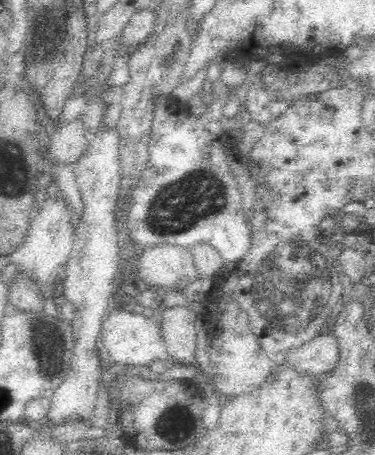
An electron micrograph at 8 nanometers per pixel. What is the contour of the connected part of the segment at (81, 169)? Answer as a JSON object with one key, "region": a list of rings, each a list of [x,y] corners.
{"region":[[[103,119],[88,136],[88,143],[72,166],[75,183],[83,201],[83,212],[77,227],[72,230],[71,253],[65,266],[64,280],[58,290],[60,301],[70,302],[74,308],[71,321],[73,345],[69,365],[63,381],[55,389],[46,420],[69,423],[72,420],[89,420],[97,404],[100,367],[97,345],[100,344],[102,323],[117,303],[113,277],[118,271],[119,237],[117,236],[117,209],[120,199],[120,135],[116,125],[109,127]]]}

